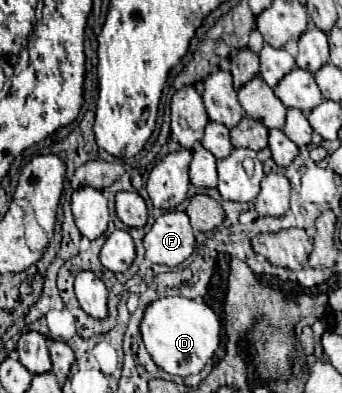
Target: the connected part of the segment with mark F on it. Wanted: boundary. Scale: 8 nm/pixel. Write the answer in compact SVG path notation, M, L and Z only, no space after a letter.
M169 211L157 217L151 231L145 235L143 245L151 263L167 267L181 265L195 251L195 235L187 213Z

